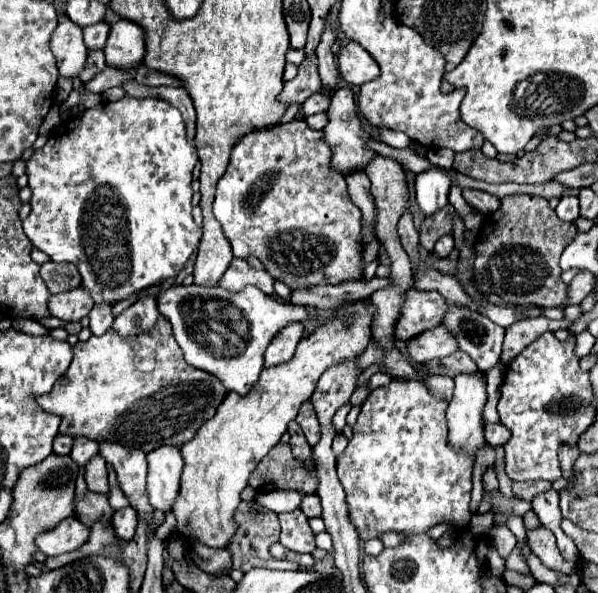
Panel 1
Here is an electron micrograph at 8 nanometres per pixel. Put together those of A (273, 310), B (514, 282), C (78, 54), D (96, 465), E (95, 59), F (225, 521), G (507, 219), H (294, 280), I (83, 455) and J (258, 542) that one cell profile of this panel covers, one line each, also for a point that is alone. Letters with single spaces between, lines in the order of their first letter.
A
B G
C
D
E
F
H
I
J

